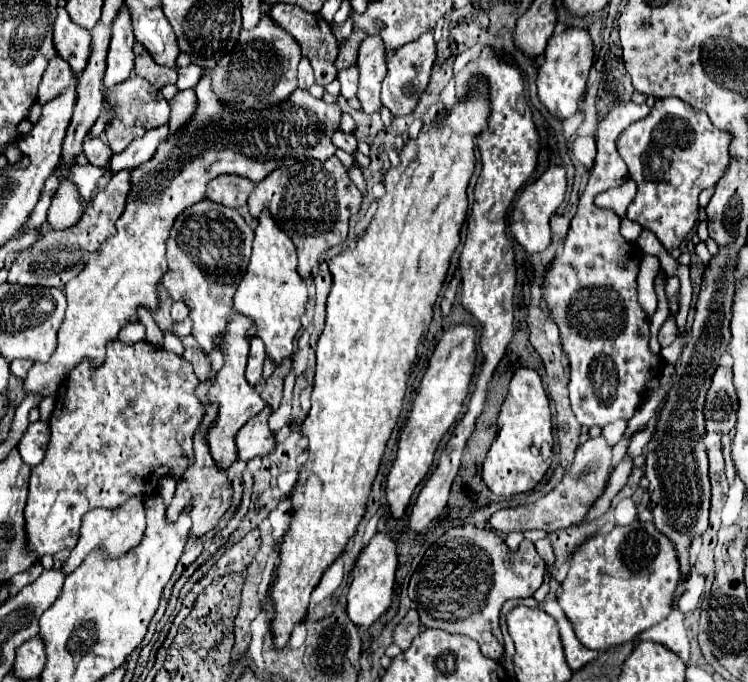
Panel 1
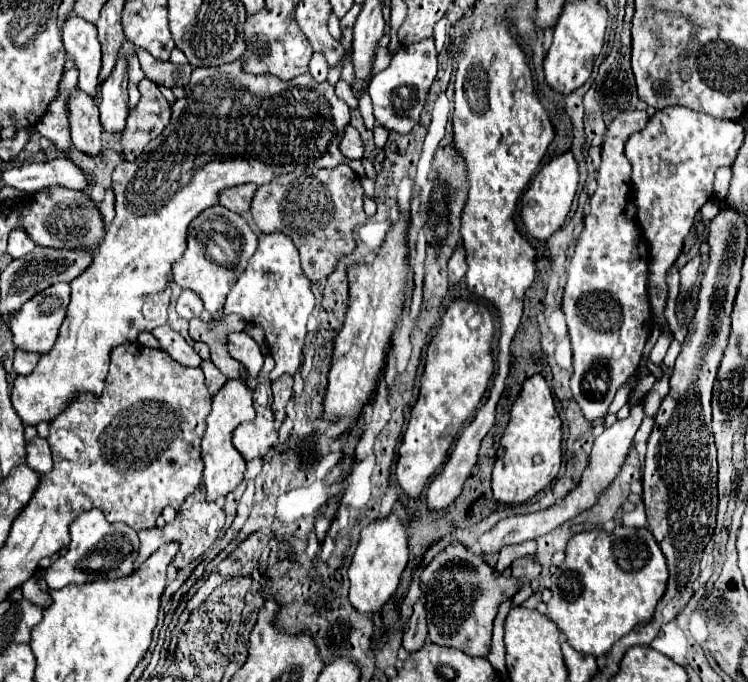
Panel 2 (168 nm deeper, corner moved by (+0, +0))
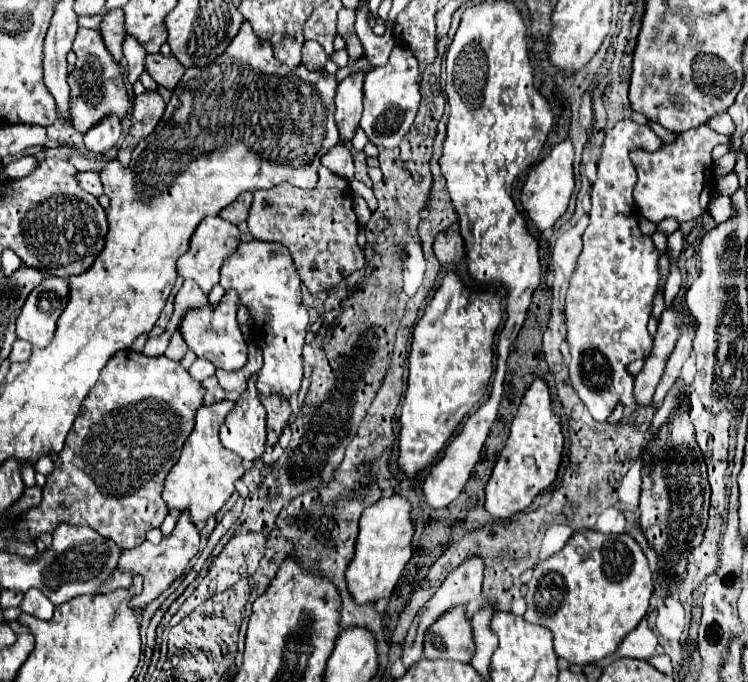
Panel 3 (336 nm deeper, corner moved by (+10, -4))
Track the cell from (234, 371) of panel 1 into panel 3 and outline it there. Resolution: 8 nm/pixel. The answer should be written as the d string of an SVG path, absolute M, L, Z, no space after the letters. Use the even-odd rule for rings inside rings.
M222 400L208 408L198 408L194 430L190 432L182 448L180 460L174 464L170 476L166 478L164 488L166 504L170 504L170 510L174 508L180 512L190 510L190 518L194 520L194 524L204 522L212 514L216 514L224 506L224 502L232 496L234 482L244 474L240 456L226 450L218 438L218 430L226 422L226 416L232 412L232 408L234 408L232 400Z

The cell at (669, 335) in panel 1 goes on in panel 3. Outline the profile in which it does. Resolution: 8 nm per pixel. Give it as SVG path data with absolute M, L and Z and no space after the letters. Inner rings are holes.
M708 124L698 128L690 128L682 134L676 134L674 142L662 142L660 150L632 150L630 160L638 172L638 182L634 186L634 202L640 214L660 224L664 218L674 218L678 224L692 222L706 212L710 196L714 192L714 176L712 176L712 150L718 144L728 144L730 138L714 132Z

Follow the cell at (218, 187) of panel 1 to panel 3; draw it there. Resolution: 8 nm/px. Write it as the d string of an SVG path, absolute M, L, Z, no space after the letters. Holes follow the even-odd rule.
M244 192L240 194L232 204L228 204L226 208L222 208L220 212L220 218L232 222L232 224L240 224L248 218L248 208L252 204L252 194L250 192Z

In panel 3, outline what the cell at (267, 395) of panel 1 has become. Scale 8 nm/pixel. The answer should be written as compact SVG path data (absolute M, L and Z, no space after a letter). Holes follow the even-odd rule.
M278 394L262 396L260 400L262 400L262 404L264 404L266 412L268 412L268 420L266 420L266 426L268 426L268 446L274 446L278 442L278 436L280 436L284 424L288 422L288 418L292 414L292 408L290 408L288 398L284 400Z

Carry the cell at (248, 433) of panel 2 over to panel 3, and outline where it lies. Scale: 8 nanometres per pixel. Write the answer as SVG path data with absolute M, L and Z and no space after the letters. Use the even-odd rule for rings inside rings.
M256 378L248 380L246 392L236 400L234 412L230 412L228 422L220 428L220 442L224 444L224 448L238 454L242 460L254 460L266 452L266 410L260 404L254 382L256 382Z

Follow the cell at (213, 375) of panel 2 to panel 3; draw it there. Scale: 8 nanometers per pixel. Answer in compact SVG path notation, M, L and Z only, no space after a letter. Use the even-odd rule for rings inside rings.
M212 376L212 378L206 378L202 382L202 388L204 388L204 404L214 404L214 402L220 402L226 398L226 392L220 388L218 380Z

